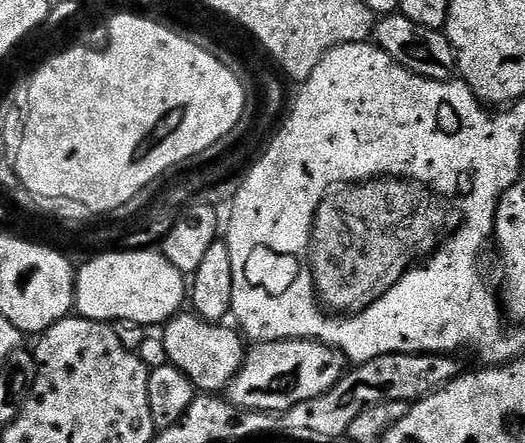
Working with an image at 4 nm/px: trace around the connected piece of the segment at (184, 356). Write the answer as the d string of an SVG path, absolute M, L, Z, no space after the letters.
M192 312L176 314L164 323L163 341L169 357L168 365L179 368L187 380L201 392L221 392L236 376L245 359L247 342L232 325L216 322L202 322L199 315Z

